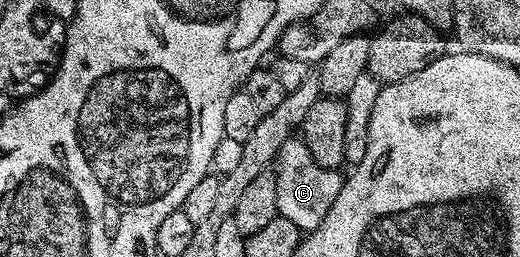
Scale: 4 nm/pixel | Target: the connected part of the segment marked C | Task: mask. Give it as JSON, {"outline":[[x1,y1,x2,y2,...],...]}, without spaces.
{"outline":[[299,136,289,137,281,144,273,172,277,184,278,217,292,221,301,232,317,229,321,220,325,220,329,208,333,208,337,192,341,192,344,175,339,170,321,168]]}

